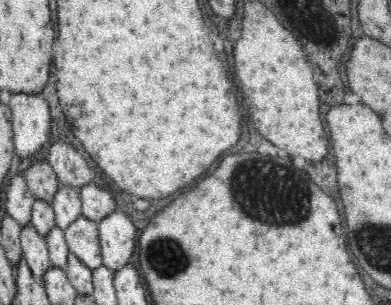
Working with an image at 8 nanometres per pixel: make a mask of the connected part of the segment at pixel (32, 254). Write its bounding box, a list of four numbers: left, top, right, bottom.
[20,222,51,281]

